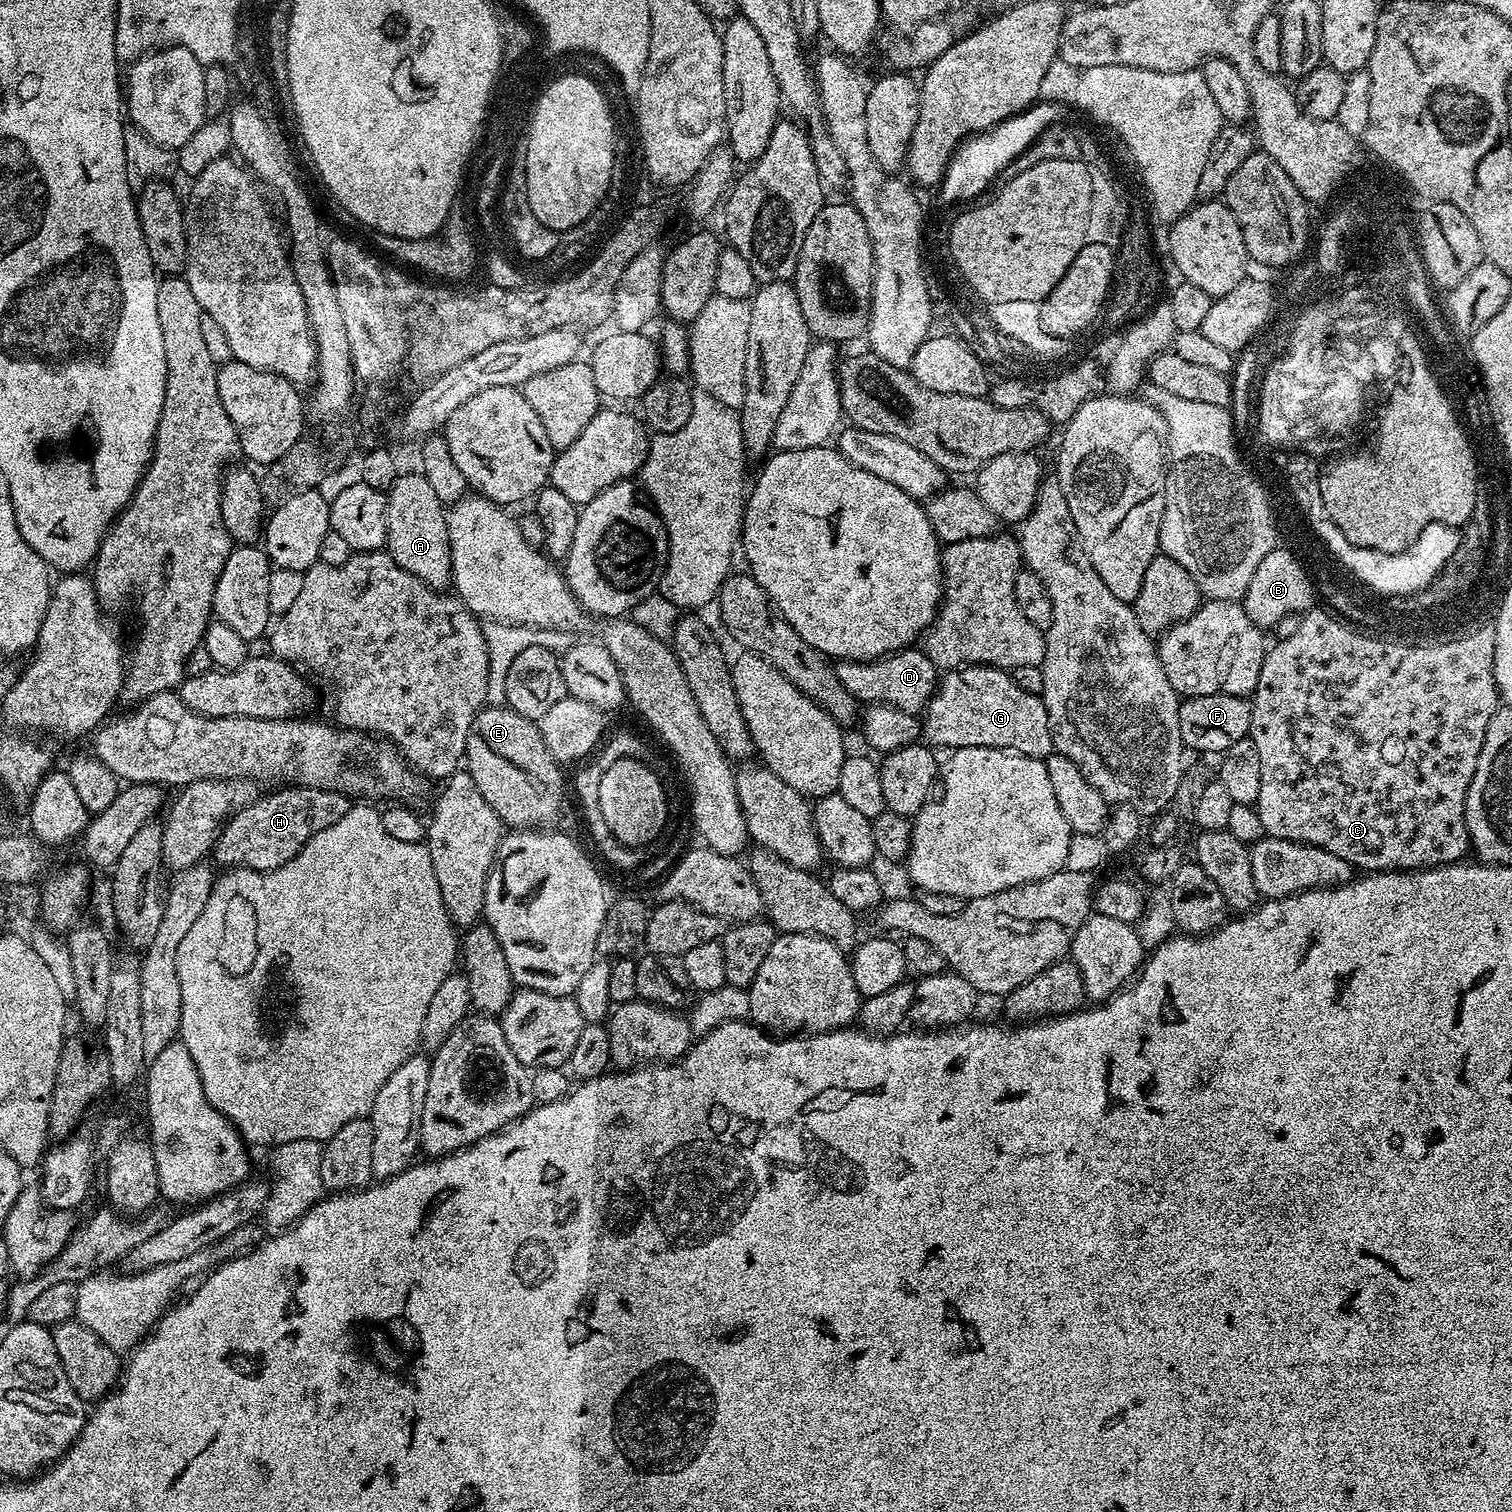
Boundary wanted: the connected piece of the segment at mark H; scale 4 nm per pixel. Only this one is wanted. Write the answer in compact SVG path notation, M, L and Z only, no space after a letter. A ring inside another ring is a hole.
M303 786L277 788L280 789L269 796L257 795L252 803L228 817L216 838L214 860L217 865L252 868L255 872L278 870L294 859L314 834L326 830L326 826L334 826L353 805L343 792Z

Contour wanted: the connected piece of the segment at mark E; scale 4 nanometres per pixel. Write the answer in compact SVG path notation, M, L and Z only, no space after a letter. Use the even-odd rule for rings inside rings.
M485 706L481 708L480 713L476 715L474 722L470 726L468 741L464 747L464 755L466 757L466 771L470 774L470 778L474 778L474 786L478 786L478 791L482 793L482 798L486 798L486 802L490 802L490 810L494 810L494 814L498 814L501 825L507 826L512 830L519 830L521 828L540 830L545 826L551 825L548 823L559 814L560 803L564 800L564 776L560 773L561 765L550 754L546 742L542 742L542 734L537 721L530 718L522 718L522 714L518 714L513 708L507 706Z

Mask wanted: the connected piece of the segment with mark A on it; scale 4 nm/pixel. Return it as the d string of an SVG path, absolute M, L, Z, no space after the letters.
M413 470L397 475L391 488L387 489L386 530L388 542L386 551L414 578L431 588L444 590L452 583L452 559L448 542L448 517L446 505L430 487L430 482L419 471Z

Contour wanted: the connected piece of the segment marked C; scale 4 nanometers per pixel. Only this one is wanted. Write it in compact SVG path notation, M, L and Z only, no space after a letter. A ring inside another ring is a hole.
M1313 606L1299 617L1300 625L1289 634L1285 640L1280 640L1276 645L1269 647L1264 654L1262 662L1262 674L1258 674L1258 686L1252 693L1252 713L1250 714L1250 730L1248 739L1254 742L1258 749L1258 762L1262 766L1262 791L1259 792L1255 802L1258 818L1262 818L1262 826L1265 833L1274 838L1286 838L1303 844L1313 844L1322 850L1330 850L1330 854L1338 854L1338 858L1346 858L1353 869L1363 870L1365 873L1374 872L1399 872L1401 870L1415 870L1418 868L1436 868L1440 864L1455 864L1469 855L1470 845L1468 843L1468 831L1466 830L1466 794L1470 790L1470 782L1474 778L1474 770L1478 770L1478 758L1482 754L1482 746L1486 738L1486 730L1490 726L1490 718L1494 718L1496 709L1501 703L1500 692L1496 689L1496 677L1494 676L1494 642L1496 641L1495 627L1488 628L1473 627L1455 640L1442 640L1439 642L1397 642L1392 638L1377 638L1364 630L1357 630L1349 626L1343 619L1337 618L1331 611Z

